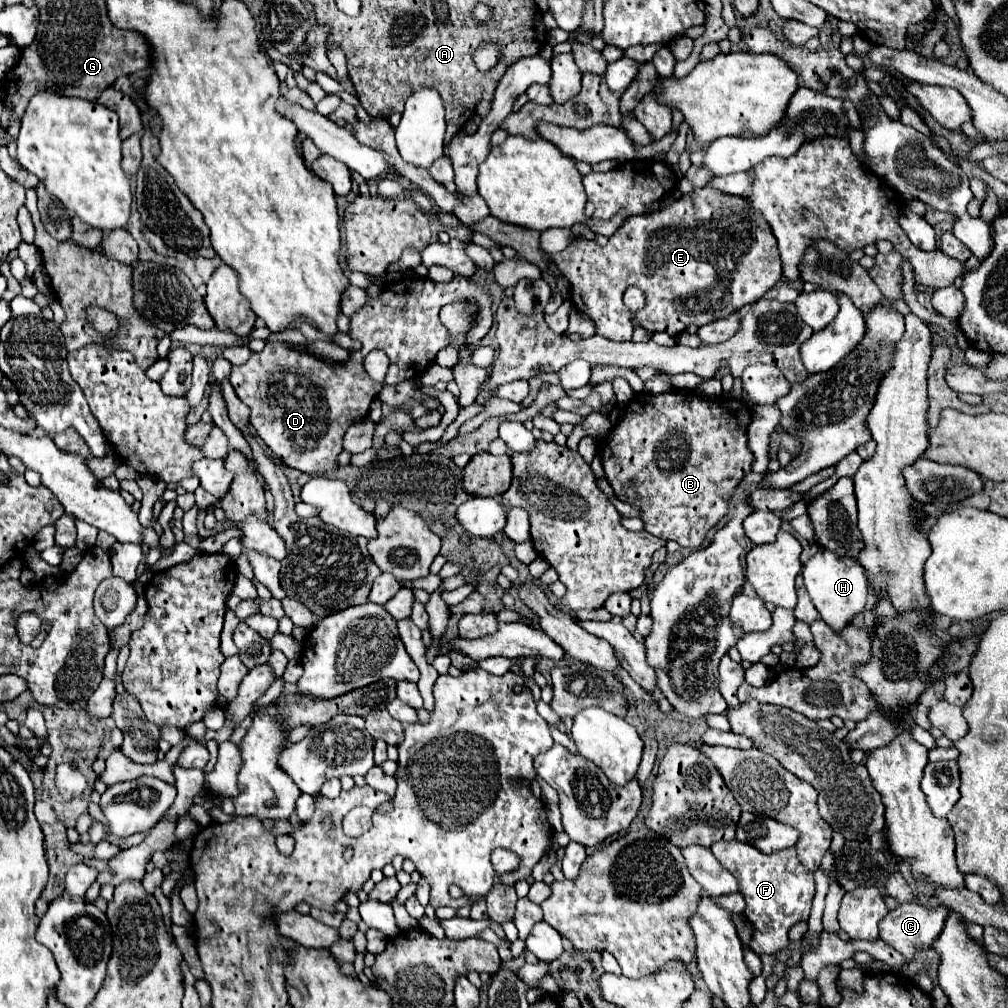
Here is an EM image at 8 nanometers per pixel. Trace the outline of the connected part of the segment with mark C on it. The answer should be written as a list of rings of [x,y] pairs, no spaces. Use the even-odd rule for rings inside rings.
[[[916,901],[902,903],[880,921],[880,939],[902,953],[904,959],[912,959],[916,947],[934,947],[946,917],[946,907],[930,911]]]

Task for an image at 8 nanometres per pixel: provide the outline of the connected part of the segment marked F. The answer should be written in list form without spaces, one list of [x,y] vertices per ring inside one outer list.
[[[720,841],[714,843],[712,847],[714,857],[720,861],[722,867],[726,867],[738,881],[738,891],[742,893],[744,901],[746,901],[746,909],[744,909],[744,917],[752,923],[752,939],[750,939],[750,949],[758,955],[774,955],[778,951],[782,951],[788,945],[788,931],[792,925],[800,923],[800,921],[808,921],[810,917],[810,907],[812,907],[812,899],[814,899],[814,877],[812,871],[808,871],[798,855],[796,855],[796,847],[788,847],[784,851],[776,851],[776,853],[762,853],[756,847],[748,845],[748,843],[740,843],[740,841]]]

